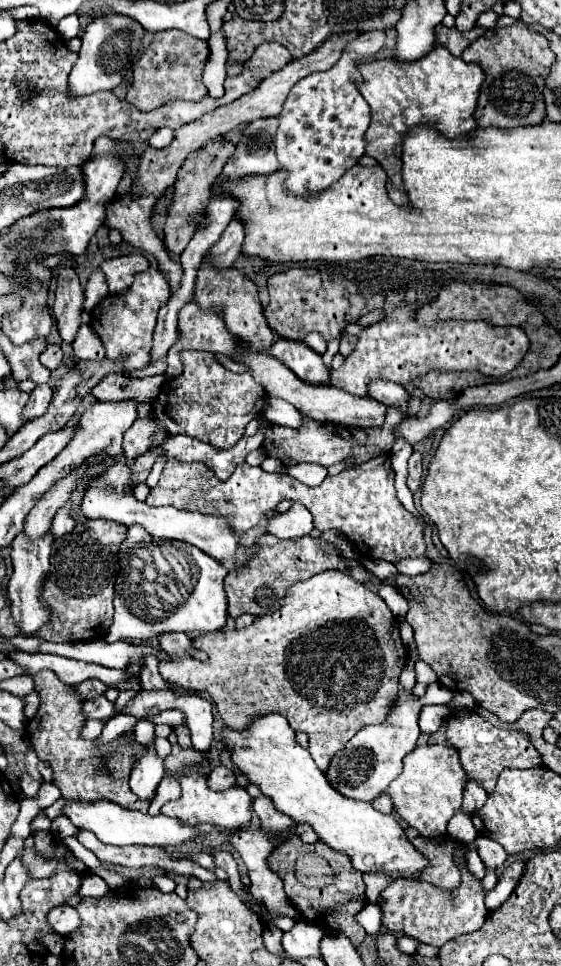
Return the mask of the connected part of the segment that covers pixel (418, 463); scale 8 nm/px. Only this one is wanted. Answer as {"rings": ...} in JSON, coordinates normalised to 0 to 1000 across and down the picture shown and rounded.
{"rings":[[[738,468],[727,476],[727,505],[734,509],[742,509],[749,505],[749,497],[752,497],[752,471],[749,468]]]}

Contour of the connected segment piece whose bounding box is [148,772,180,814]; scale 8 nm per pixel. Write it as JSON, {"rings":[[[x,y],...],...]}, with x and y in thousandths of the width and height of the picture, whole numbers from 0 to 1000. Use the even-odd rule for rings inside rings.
{"rings":[[[296,799],[296,801],[292,801],[292,805],[289,805],[289,810],[282,812],[278,824],[275,824],[275,828],[271,828],[271,832],[267,832],[267,839],[264,839],[264,841],[267,841],[267,843],[285,843],[285,836],[289,836],[296,830],[314,828],[314,826],[317,826],[317,822],[321,822],[317,805],[314,805],[310,801]]]}

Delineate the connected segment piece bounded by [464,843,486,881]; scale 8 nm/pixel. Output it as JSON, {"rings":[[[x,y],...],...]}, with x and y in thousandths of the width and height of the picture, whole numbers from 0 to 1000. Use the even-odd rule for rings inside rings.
{"rings":[[[838,873],[831,875],[827,878],[831,889],[834,891],[834,899],[841,906],[848,908],[852,911],[861,911],[866,900],[863,894],[859,893],[857,888],[852,886],[850,878],[845,874]]]}

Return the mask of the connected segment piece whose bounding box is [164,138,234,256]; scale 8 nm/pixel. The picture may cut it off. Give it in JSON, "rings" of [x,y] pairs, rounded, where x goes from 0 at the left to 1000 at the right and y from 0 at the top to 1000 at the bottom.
{"rings":[[[381,143],[374,147],[367,147],[367,151],[360,151],[357,155],[342,157],[324,174],[317,176],[317,184],[310,190],[310,209],[299,217],[299,228],[292,232],[292,255],[307,265],[321,265],[328,261],[328,257],[335,255],[339,246],[349,240],[349,228],[360,224],[360,217],[367,215],[374,201],[378,201],[378,188],[389,184],[389,180],[396,178],[403,166],[410,164],[410,159],[417,157],[417,149],[414,147],[396,147],[396,143]]]}

